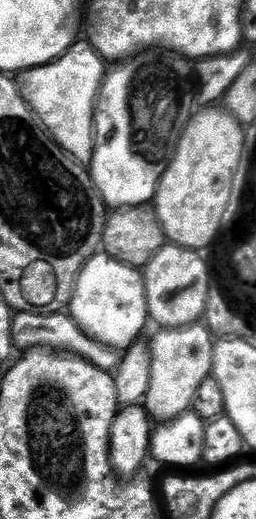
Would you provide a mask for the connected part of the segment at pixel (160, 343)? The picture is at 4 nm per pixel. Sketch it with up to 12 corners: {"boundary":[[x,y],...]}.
{"boundary":[[204,323],[161,328],[149,344],[154,421],[192,409],[213,374]]}

